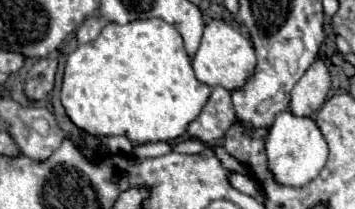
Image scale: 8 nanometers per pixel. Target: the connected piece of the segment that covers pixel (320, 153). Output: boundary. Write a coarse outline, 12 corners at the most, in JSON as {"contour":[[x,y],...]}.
{"contour":[[279,112],[267,136],[269,170],[305,186],[327,160],[313,118]]}

